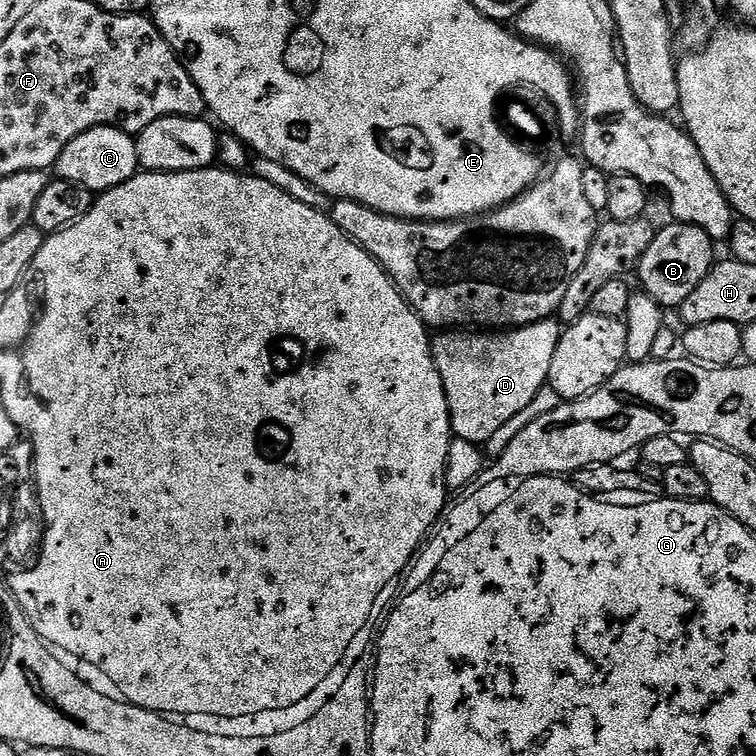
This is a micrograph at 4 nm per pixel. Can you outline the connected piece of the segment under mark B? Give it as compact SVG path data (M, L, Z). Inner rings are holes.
M672 222L669 228L661 227L656 233L654 242L650 242L650 250L642 254L638 265L639 287L648 295L653 296L665 310L676 310L686 298L698 287L698 282L706 278L712 268L714 242L706 230L693 224Z

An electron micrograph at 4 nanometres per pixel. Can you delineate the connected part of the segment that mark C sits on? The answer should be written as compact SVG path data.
M91 128L62 150L58 162L54 165L57 177L66 182L74 182L93 194L108 192L114 186L122 186L131 176L141 171L136 142L131 132L120 128Z

